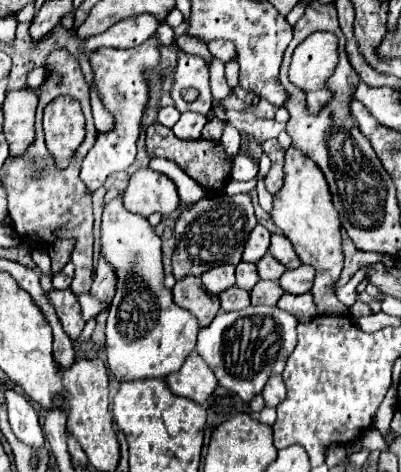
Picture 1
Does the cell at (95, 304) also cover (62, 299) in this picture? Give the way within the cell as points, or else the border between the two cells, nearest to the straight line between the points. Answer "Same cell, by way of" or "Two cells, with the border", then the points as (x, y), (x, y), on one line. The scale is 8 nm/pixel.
Two cells, with the border (77, 295), (78, 302), (81, 304), (82, 307), (81, 313), (85, 323)

